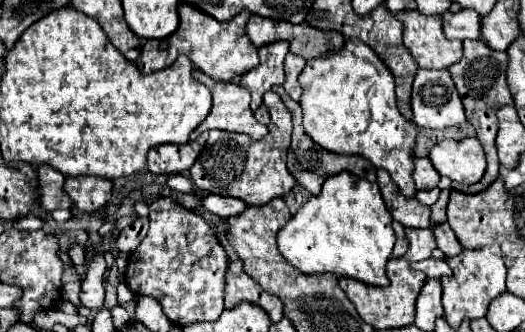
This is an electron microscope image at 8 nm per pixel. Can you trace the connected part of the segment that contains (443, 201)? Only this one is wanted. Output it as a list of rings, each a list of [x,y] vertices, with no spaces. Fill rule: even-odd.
[[[443,189],[441,195],[439,195],[439,199],[437,199],[437,203],[431,205],[431,225],[429,227],[437,227],[437,225],[441,225],[441,223],[447,221],[445,207],[447,207],[447,199],[449,199],[449,193],[451,191],[453,189]]]

